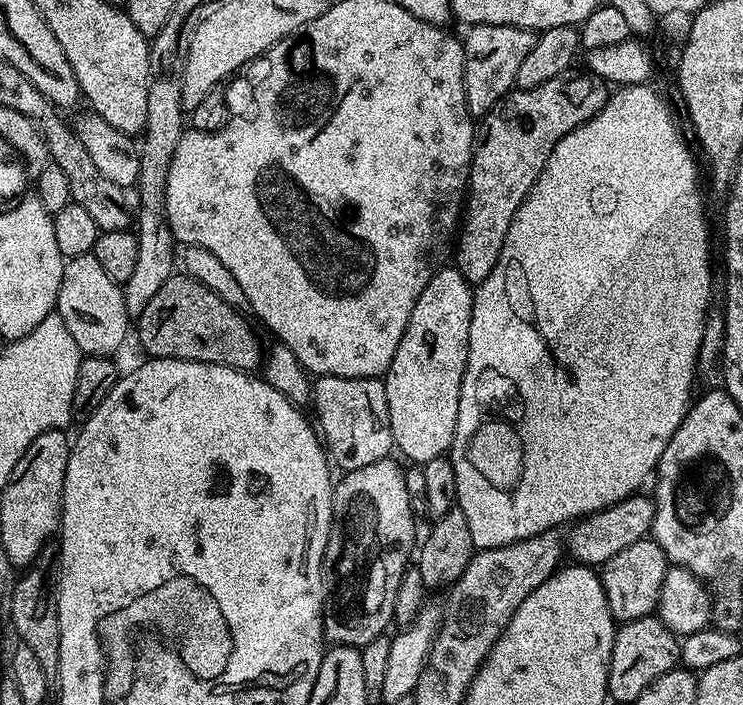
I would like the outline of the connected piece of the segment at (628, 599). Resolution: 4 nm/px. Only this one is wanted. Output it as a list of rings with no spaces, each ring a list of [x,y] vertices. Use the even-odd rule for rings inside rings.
[[[651,538],[634,542],[634,546],[626,546],[626,550],[621,550],[614,554],[614,558],[607,560],[602,565],[600,581],[606,590],[606,602],[610,606],[613,620],[627,622],[653,615],[669,567],[670,561],[662,546],[658,546],[658,542]]]

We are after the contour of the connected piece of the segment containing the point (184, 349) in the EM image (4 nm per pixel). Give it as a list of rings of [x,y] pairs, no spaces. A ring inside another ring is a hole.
[[[173,274],[150,298],[146,310],[138,318],[140,324],[140,344],[148,351],[152,358],[174,358],[175,360],[193,360],[194,362],[206,362],[217,364],[227,368],[239,368],[241,370],[256,370],[262,364],[262,351],[252,328],[240,317],[241,313],[232,308],[214,290],[206,290],[202,282],[187,274]]]

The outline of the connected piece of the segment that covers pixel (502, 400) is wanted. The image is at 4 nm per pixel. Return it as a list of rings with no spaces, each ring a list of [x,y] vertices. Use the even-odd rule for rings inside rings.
[[[645,82],[617,87],[609,95],[602,110],[598,110],[596,116],[591,116],[582,126],[570,130],[570,134],[566,134],[560,139],[558,146],[554,146],[542,174],[538,174],[534,186],[528,192],[528,197],[524,199],[522,206],[518,206],[518,210],[510,222],[510,230],[506,230],[506,238],[502,242],[502,250],[498,254],[498,262],[494,266],[494,270],[490,270],[490,274],[483,282],[475,285],[472,298],[472,317],[470,318],[470,338],[468,339],[468,361],[462,378],[456,433],[450,449],[450,459],[456,479],[454,500],[458,505],[458,510],[462,514],[466,514],[466,526],[470,526],[473,549],[506,548],[509,544],[519,544],[522,540],[531,540],[533,536],[553,531],[557,527],[555,524],[564,524],[567,520],[579,521],[591,513],[601,512],[603,508],[610,508],[619,500],[625,500],[627,496],[633,495],[639,489],[636,487],[643,482],[647,475],[649,477],[656,465],[660,463],[670,438],[674,438],[674,434],[684,421],[684,416],[689,412],[690,401],[693,399],[692,379],[695,378],[696,372],[698,373],[702,330],[710,307],[708,299],[712,296],[712,268],[708,265],[708,226],[704,222],[704,206],[700,202],[700,186],[696,178],[696,166],[692,160],[692,152],[688,149],[688,144],[684,141],[684,136],[680,133],[675,118],[672,117],[671,106],[650,85],[651,83]]]

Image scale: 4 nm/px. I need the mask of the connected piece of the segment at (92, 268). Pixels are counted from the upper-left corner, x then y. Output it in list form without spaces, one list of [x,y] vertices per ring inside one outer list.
[[[91,252],[81,256],[71,257],[65,263],[62,274],[62,286],[58,290],[55,311],[60,313],[60,317],[66,322],[66,327],[70,329],[70,335],[74,337],[74,342],[78,342],[81,353],[90,356],[111,357],[112,352],[116,352],[124,344],[124,339],[128,336],[128,323],[130,317],[126,310],[123,287],[106,270],[102,270],[98,258],[94,258]]]

